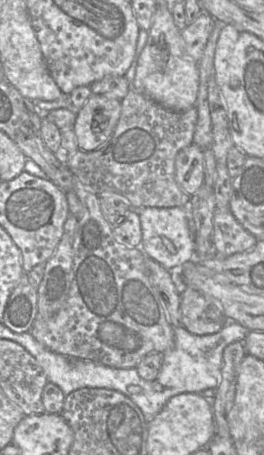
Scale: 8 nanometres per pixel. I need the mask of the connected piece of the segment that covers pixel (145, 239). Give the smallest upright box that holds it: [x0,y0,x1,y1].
[132,207,195,271]

